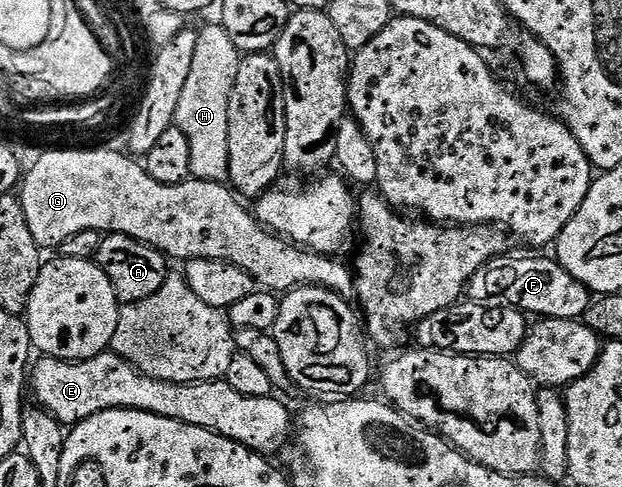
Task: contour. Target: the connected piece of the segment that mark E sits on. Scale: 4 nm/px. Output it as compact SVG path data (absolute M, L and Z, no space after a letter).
M112 350L87 360L57 360L42 356L39 361L32 368L32 392L34 388L38 395L37 403L51 412L63 426L79 424L108 410L131 408L215 432L267 458L273 457L273 452L280 451L290 436L290 412L277 400L277 395L248 398L232 390L225 379L200 384L173 384L156 380L139 372Z

